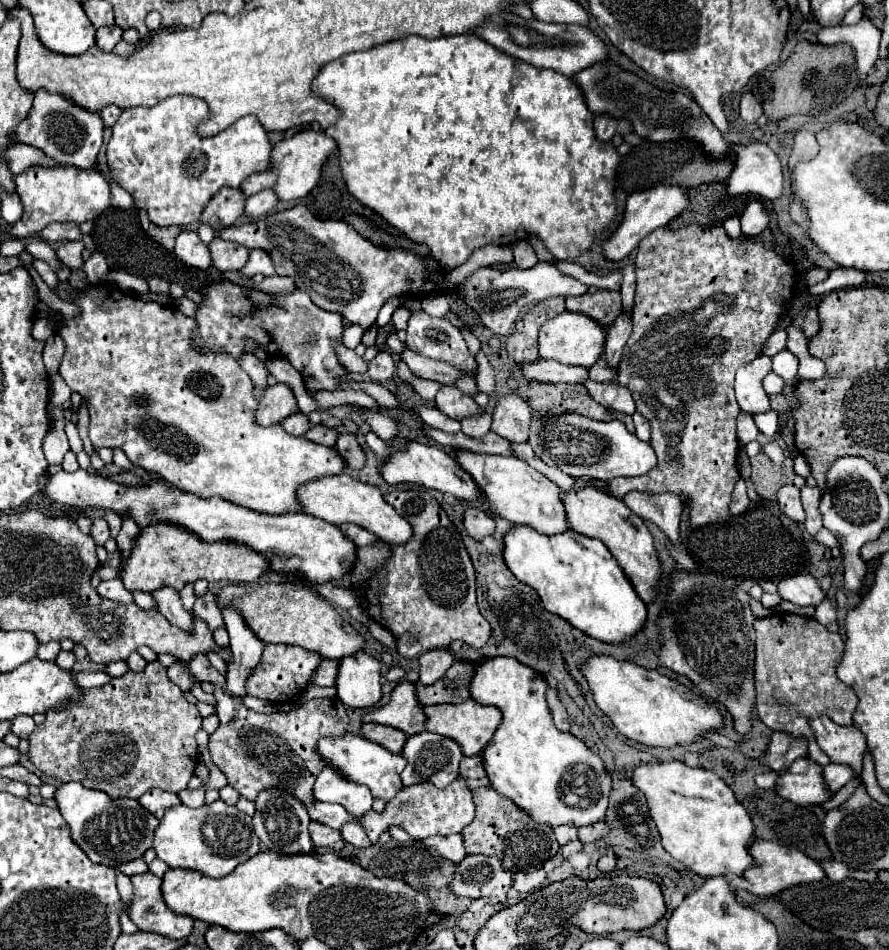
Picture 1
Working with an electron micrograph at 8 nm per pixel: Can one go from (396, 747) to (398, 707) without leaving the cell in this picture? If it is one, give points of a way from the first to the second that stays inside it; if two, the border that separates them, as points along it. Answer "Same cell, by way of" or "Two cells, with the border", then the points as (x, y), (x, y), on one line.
Two cells, with the border (364, 722), (374, 722), (381, 723), (382, 725), (389, 725), (390, 727), (401, 729), (402, 731), (404, 731), (404, 733), (407, 733), (408, 736)

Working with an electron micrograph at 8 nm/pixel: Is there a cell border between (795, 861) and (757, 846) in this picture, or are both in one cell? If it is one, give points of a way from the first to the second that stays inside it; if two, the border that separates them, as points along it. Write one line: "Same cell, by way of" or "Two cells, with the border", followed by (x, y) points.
Same cell, by way of (777, 853)

